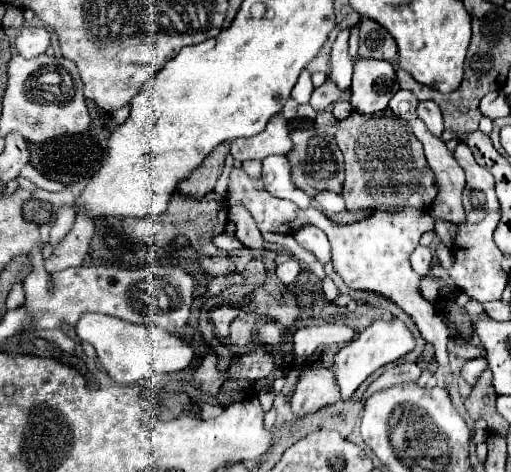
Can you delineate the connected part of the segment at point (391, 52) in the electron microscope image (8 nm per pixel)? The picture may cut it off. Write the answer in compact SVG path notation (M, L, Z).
M361 18L359 22L359 58L377 58L377 60L395 60L397 44L393 36L377 22Z

